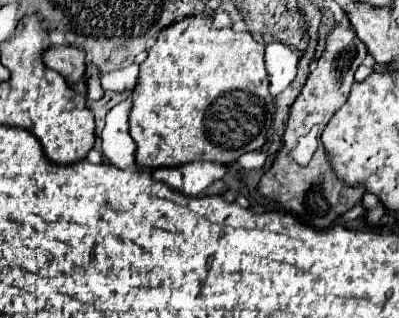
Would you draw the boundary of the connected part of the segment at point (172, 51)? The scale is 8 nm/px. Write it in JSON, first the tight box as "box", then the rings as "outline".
{"box":[129,16,273,168],"outline":[[[187,16],[171,26],[167,26],[163,32],[159,32],[153,48],[149,50],[147,58],[139,64],[139,80],[137,86],[131,94],[131,112],[129,112],[129,134],[137,144],[135,150],[135,164],[143,166],[143,168],[173,168],[173,166],[181,166],[181,164],[189,164],[195,160],[211,160],[211,162],[221,162],[221,164],[231,164],[235,162],[241,154],[245,152],[253,152],[253,150],[261,150],[267,142],[267,130],[271,126],[271,122],[267,122],[271,118],[271,110],[259,110],[259,100],[271,108],[273,106],[273,96],[267,92],[269,90],[269,80],[265,78],[265,64],[263,64],[263,44],[255,44],[255,40],[251,38],[251,34],[247,32],[235,32],[231,26],[227,28],[215,28],[211,22],[211,16]]]}

